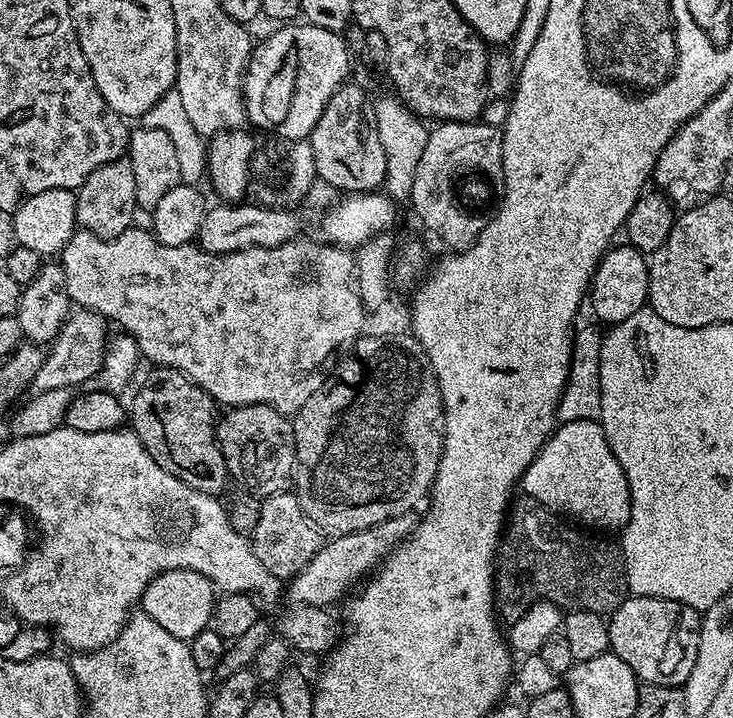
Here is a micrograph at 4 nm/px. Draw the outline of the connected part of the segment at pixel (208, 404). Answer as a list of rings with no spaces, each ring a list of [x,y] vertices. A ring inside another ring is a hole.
[[[159,366],[151,369],[152,373],[144,380],[144,385],[136,392],[132,404],[130,400],[130,428],[146,446],[150,458],[162,466],[174,478],[186,482],[195,492],[201,492],[207,496],[219,497],[220,491],[230,484],[228,467],[222,458],[220,444],[216,441],[216,422],[218,419],[218,405],[212,399],[212,395],[202,386],[198,386],[186,374],[182,374],[173,368],[161,368]]]

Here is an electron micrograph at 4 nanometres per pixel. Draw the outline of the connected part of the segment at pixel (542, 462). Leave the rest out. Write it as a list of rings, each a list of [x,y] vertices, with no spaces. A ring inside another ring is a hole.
[[[595,420],[561,423],[548,437],[548,441],[542,446],[542,450],[534,458],[534,462],[524,471],[522,492],[523,495],[534,498],[539,504],[545,504],[557,514],[563,514],[573,521],[581,520],[581,522],[576,521],[581,525],[589,524],[589,526],[584,526],[592,530],[600,530],[596,528],[622,530],[628,525],[630,518],[632,495],[628,479],[618,458],[614,458],[614,450],[610,450],[610,442],[606,442],[606,434]]]

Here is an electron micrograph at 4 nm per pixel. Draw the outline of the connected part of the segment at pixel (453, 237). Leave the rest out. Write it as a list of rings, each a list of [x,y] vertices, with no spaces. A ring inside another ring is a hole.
[[[449,120],[440,122],[429,131],[426,150],[422,150],[422,159],[418,161],[418,170],[414,170],[414,186],[410,205],[416,216],[441,240],[449,244],[449,249],[463,250],[471,248],[482,234],[492,217],[500,210],[504,200],[504,171],[502,170],[502,142],[504,134],[483,122],[467,120]]]

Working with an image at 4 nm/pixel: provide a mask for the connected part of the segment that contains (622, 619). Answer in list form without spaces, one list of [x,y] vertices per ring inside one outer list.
[[[629,595],[607,617],[608,647],[611,655],[622,658],[634,670],[637,681],[680,688],[690,678],[694,658],[698,658],[701,619],[697,609],[682,602]]]

